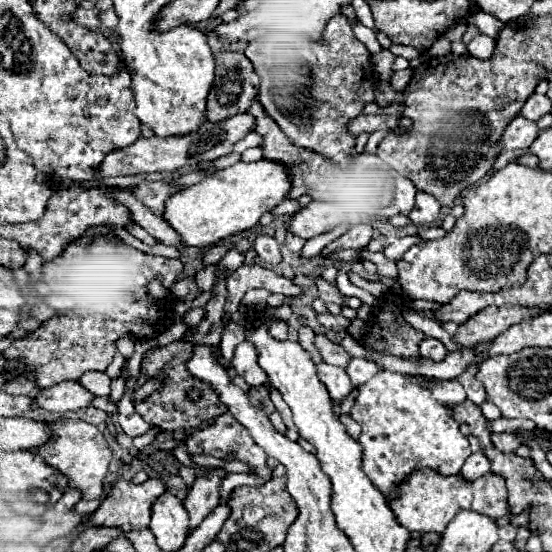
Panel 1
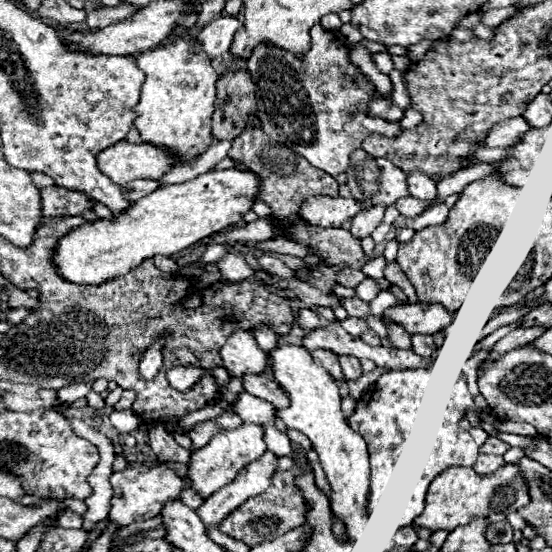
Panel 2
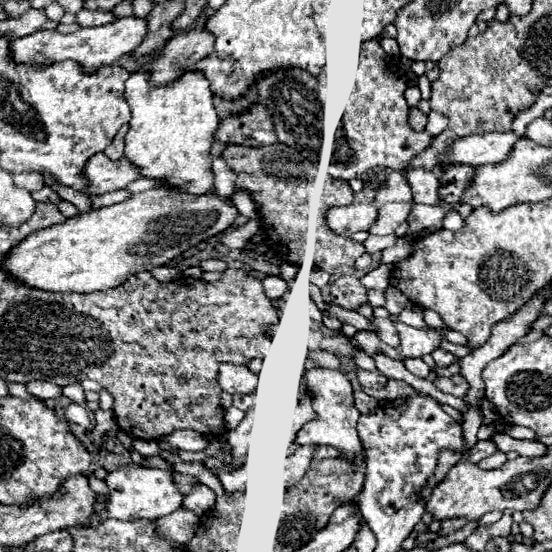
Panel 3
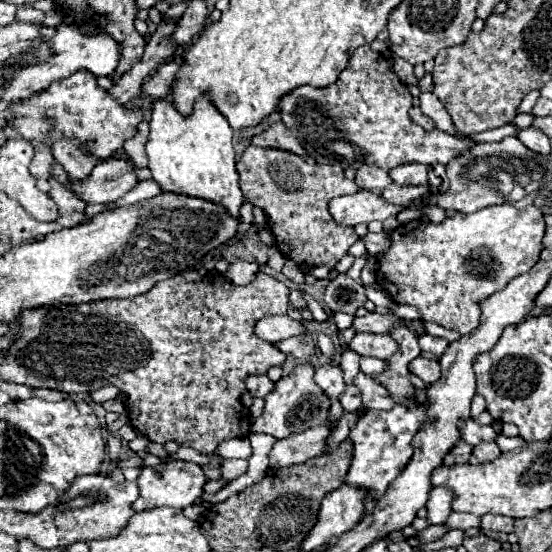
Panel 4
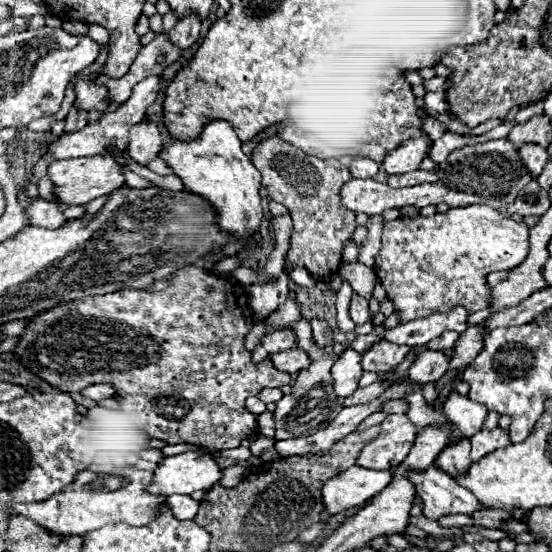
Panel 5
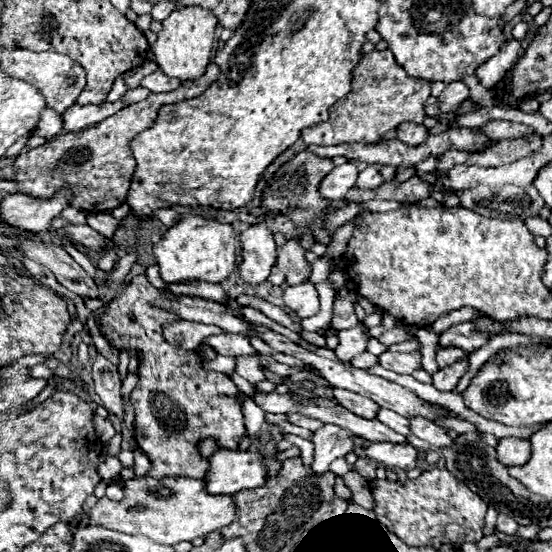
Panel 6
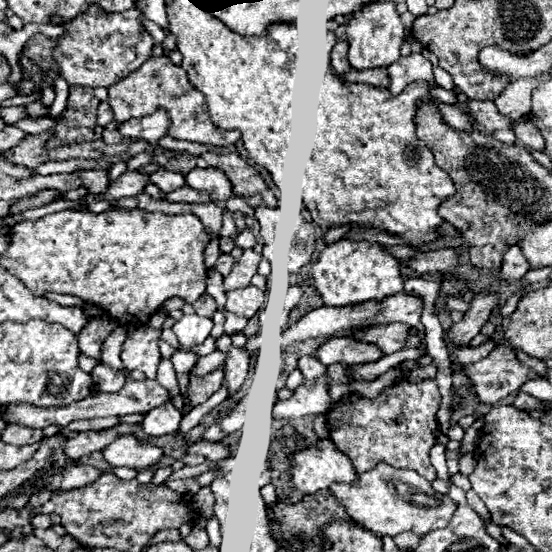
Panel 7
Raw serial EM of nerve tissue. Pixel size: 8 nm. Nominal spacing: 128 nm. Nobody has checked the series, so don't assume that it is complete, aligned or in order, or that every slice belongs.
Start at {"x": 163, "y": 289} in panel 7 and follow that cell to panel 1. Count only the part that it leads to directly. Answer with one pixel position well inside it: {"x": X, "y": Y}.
{"x": 519, "y": 214}

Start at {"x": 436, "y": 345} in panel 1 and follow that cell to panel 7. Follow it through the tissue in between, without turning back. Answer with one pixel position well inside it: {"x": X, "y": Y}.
{"x": 91, "y": 338}

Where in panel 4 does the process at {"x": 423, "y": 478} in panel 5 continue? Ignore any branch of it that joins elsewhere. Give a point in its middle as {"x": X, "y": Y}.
{"x": 439, "y": 502}

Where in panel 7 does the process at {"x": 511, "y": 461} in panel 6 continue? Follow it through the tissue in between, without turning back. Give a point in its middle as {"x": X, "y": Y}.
{"x": 17, "y": 435}

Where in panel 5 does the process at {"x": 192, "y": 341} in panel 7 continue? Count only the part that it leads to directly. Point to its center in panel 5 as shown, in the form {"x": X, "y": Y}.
{"x": 346, "y": 371}

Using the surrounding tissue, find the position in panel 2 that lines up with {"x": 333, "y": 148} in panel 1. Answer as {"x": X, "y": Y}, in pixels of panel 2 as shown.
{"x": 319, "y": 144}

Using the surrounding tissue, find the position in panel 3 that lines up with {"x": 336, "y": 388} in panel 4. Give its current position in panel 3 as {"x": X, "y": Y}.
{"x": 350, "y": 391}

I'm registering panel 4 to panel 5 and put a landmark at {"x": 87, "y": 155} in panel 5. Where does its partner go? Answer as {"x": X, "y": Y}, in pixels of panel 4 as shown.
{"x": 88, "y": 165}

